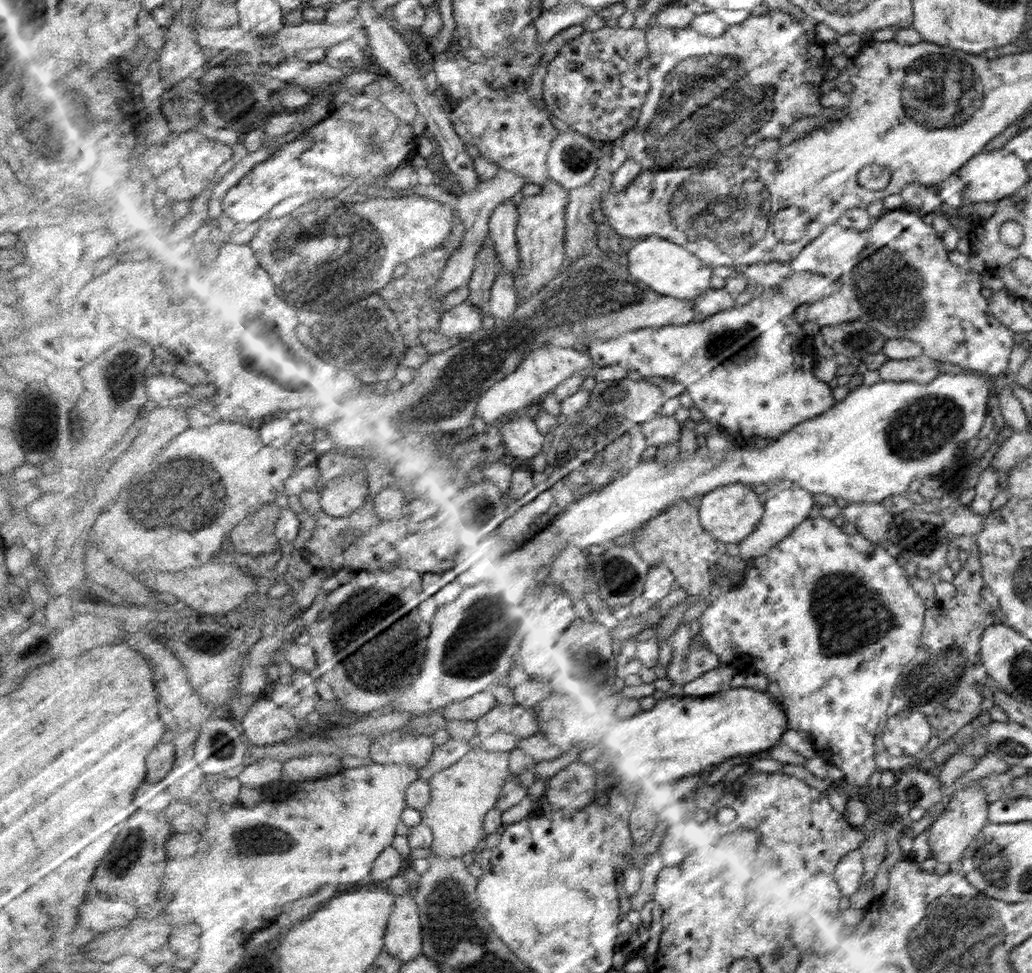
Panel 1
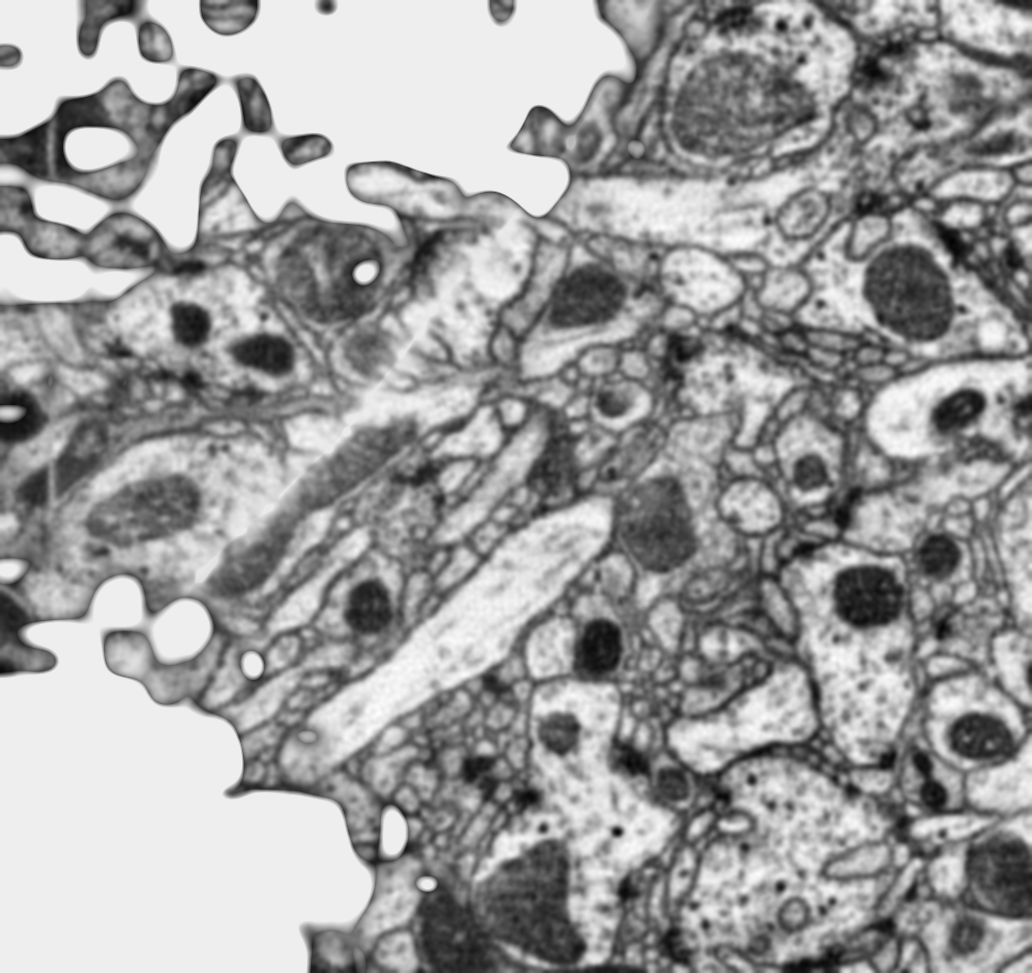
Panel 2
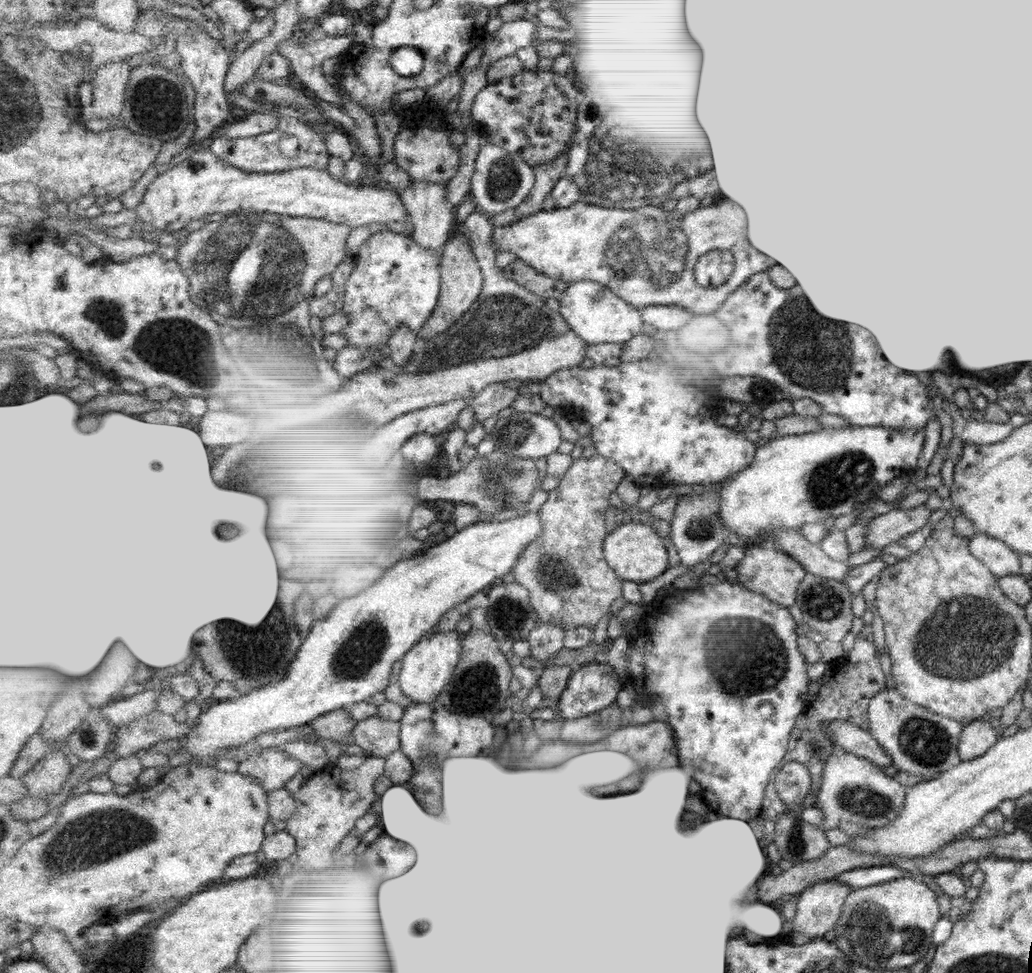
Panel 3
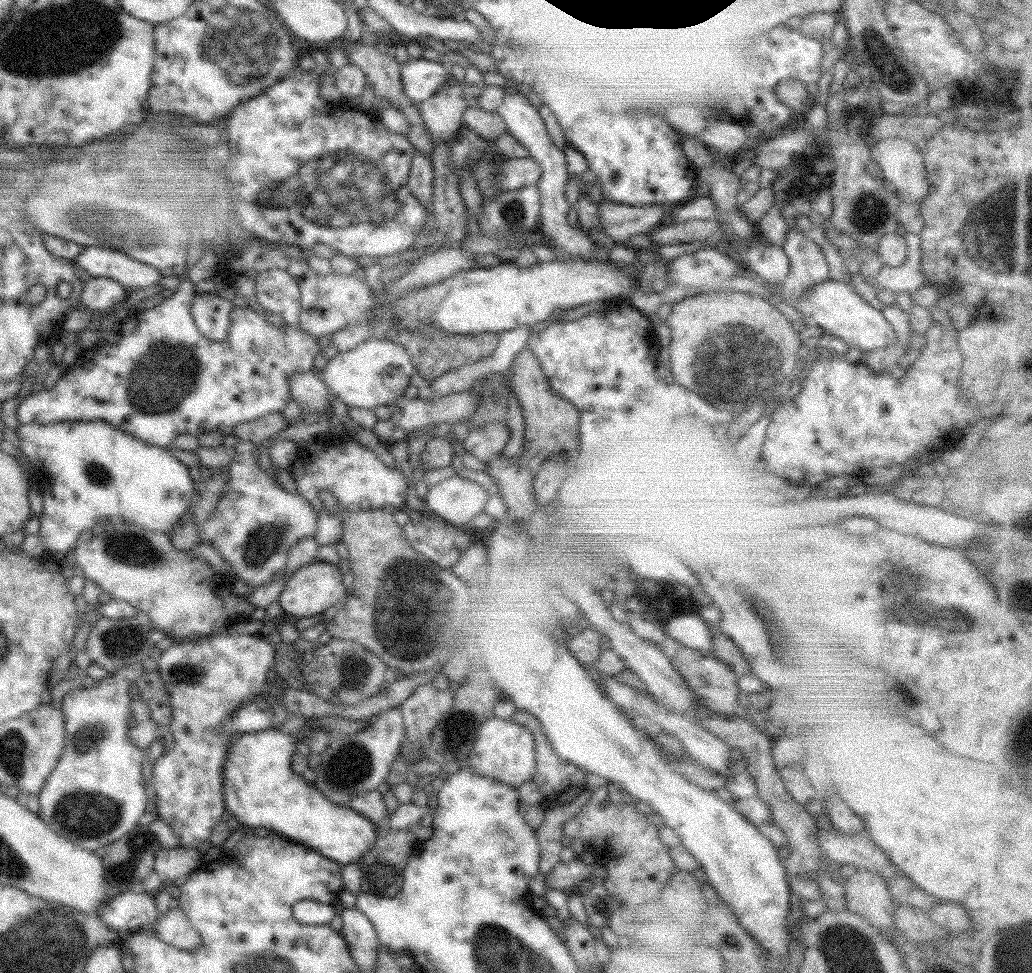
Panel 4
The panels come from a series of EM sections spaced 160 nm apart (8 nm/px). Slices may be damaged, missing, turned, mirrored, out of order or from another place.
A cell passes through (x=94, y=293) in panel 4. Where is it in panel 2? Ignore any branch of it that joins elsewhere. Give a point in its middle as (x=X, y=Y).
(x=968, y=215)

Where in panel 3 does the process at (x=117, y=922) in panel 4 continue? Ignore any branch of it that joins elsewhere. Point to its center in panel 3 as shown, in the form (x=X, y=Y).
(x=866, y=878)

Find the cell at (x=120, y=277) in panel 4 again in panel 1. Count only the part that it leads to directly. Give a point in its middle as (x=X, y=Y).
(x=993, y=174)

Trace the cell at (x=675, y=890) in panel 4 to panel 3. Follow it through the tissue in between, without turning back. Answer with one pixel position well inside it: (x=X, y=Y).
(x=273, y=768)

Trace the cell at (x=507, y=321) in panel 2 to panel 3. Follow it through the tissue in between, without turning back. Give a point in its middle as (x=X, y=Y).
(x=463, y=282)

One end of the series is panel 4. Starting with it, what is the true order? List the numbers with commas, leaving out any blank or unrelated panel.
4, 2, 3, 1

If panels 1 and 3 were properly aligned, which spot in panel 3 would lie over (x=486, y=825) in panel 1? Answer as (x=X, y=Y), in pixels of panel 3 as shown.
(x=353, y=833)

